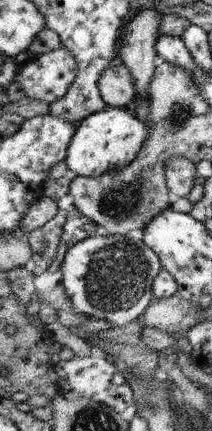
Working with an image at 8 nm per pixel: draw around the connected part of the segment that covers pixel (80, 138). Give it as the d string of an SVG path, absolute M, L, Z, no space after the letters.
M109 107L108 110L98 111L78 124L64 162L68 170L76 175L100 176L127 167L139 155L145 138L148 138L147 126L141 120L137 120L125 107Z

